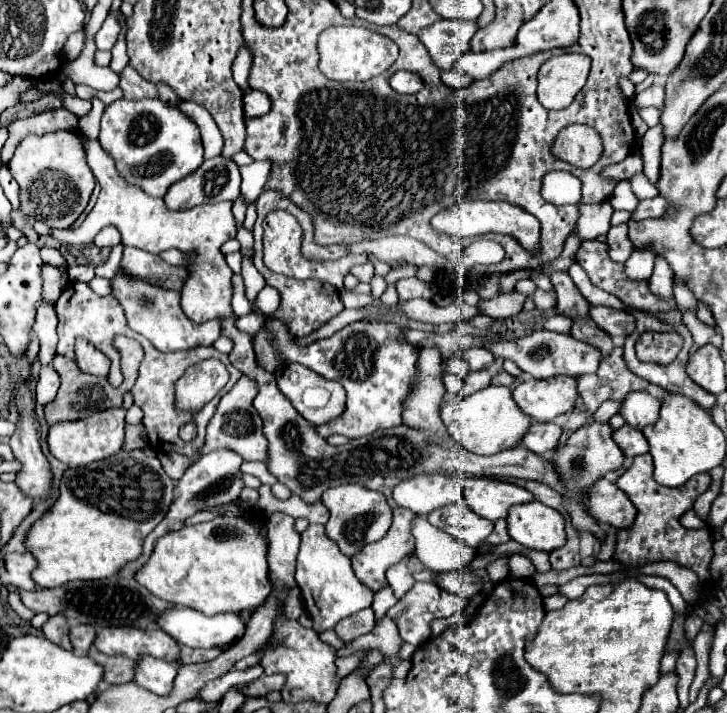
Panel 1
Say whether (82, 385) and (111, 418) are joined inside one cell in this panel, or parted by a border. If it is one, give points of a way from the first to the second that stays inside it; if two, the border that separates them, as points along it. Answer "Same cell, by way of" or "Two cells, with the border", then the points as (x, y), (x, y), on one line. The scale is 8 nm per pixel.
Two cells, with the border (47, 428), (61, 422), (79, 421), (106, 409), (121, 407), (124, 401), (124, 392)

